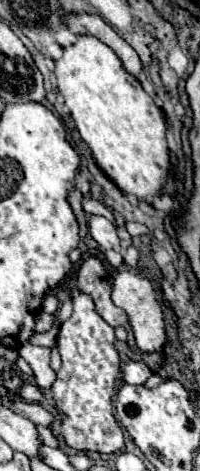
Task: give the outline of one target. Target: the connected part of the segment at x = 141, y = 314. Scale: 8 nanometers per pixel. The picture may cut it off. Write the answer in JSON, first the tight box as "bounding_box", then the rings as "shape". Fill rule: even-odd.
{"bounding_box":[112,270,166,352],"shape":[[[118,270],[112,278],[114,278],[112,300],[116,306],[124,308],[126,314],[130,316],[130,326],[134,330],[138,348],[142,352],[162,352],[162,348],[166,344],[166,324],[164,324],[164,316],[162,316],[162,306],[158,302],[158,292],[154,290],[152,282],[130,270]]]}

